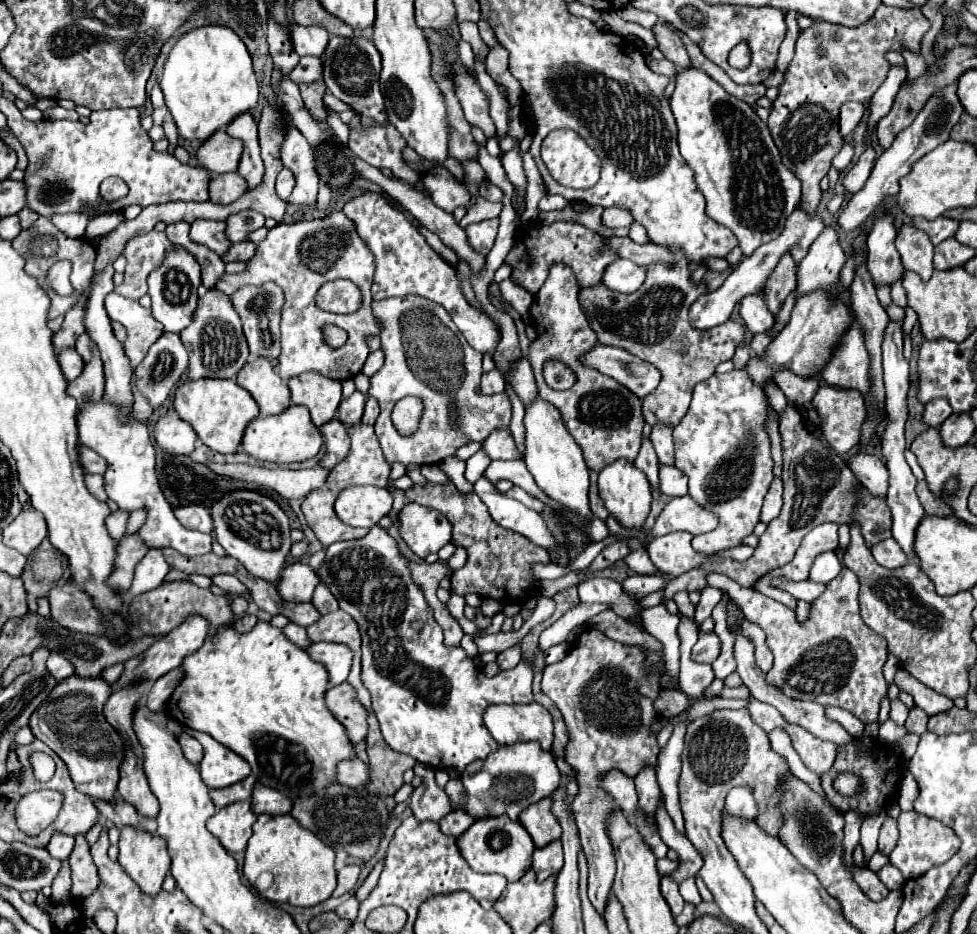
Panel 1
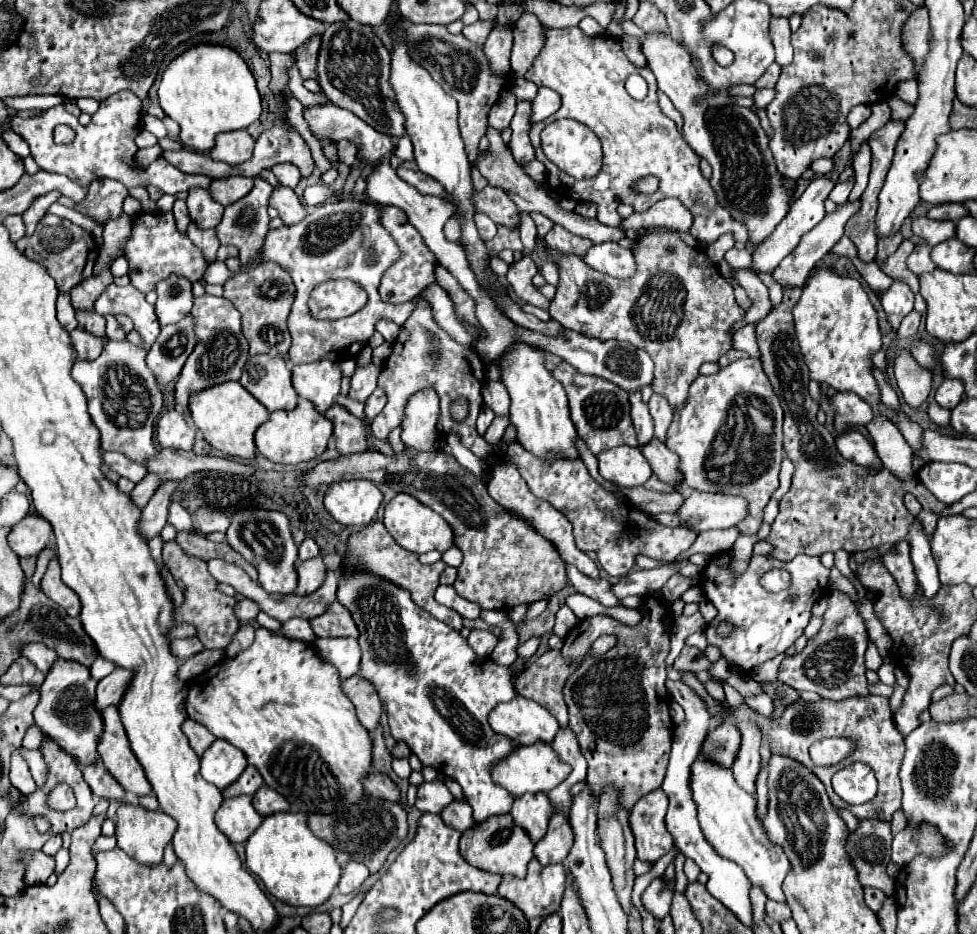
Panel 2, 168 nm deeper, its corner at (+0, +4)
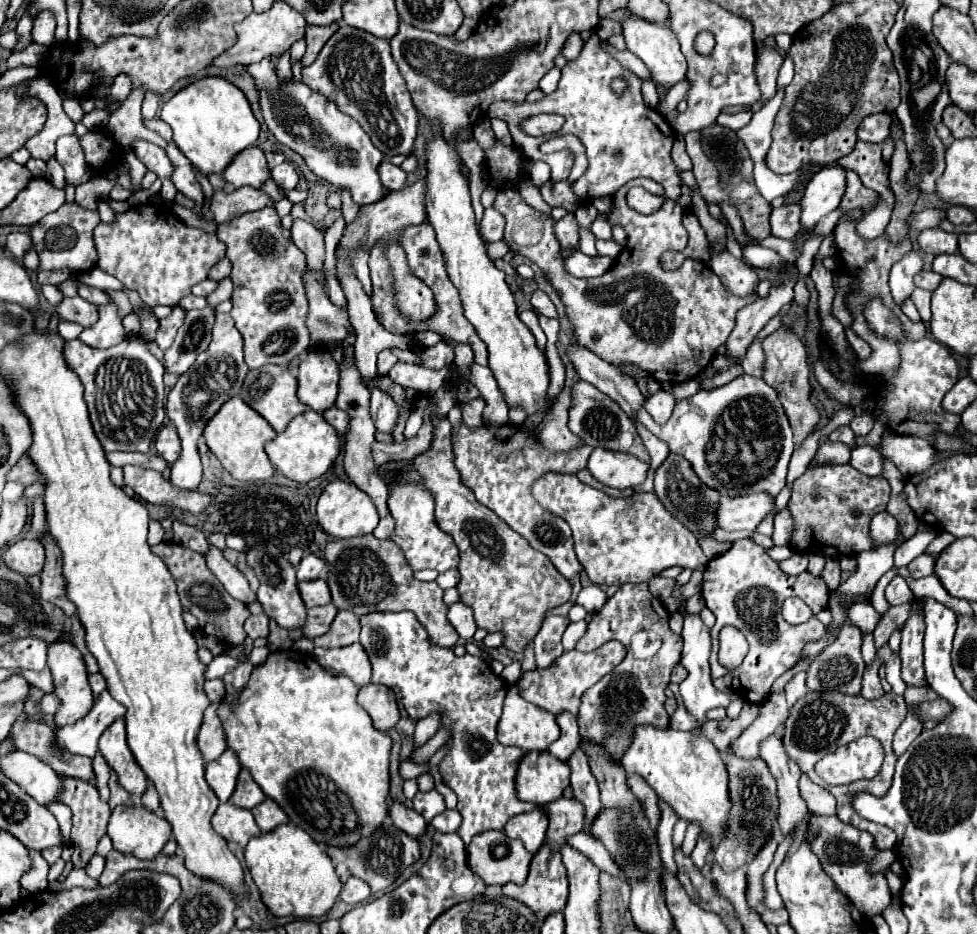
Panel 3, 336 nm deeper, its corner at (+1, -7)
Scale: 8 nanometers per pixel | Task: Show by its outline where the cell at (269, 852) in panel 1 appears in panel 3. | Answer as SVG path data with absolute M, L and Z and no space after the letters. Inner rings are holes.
M283 824L269 834L261 834L257 838L249 840L249 844L245 846L245 862L247 862L247 868L251 872L255 886L261 892L263 904L275 916L297 916L297 918L325 916L341 892L341 880L335 874L335 866L333 866L331 858L325 852L321 852L321 848L311 840L311 836L307 832L303 832L301 828L297 828L293 824Z

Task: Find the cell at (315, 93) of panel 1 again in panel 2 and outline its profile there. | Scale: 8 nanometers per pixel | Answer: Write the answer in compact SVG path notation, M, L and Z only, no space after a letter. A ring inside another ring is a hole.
M312 37L306 45L296 51L296 65L300 69L302 79L318 79L316 73L316 57L320 49L320 37Z

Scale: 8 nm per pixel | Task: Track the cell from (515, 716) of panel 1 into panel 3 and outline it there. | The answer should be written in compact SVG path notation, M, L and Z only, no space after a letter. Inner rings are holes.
M513 684L505 698L503 716L497 726L497 740L503 746L517 746L525 752L547 750L559 736L559 726L551 712L529 704Z

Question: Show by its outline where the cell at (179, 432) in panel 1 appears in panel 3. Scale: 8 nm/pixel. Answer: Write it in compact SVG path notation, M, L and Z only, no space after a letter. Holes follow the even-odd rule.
M167 424L159 430L157 440L155 440L155 448L157 448L159 456L163 456L169 466L179 458L181 442L179 442L179 436L177 436L177 430L173 428L173 424Z

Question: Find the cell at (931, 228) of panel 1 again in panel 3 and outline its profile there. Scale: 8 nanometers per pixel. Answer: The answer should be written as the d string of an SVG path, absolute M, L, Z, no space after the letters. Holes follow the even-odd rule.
M929 228L929 230L923 230L917 238L919 242L919 248L929 252L929 254L957 254L959 248L957 248L957 234L951 234L951 232L945 232L941 228Z

